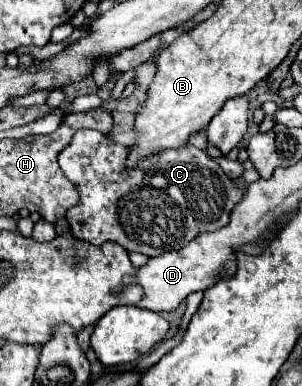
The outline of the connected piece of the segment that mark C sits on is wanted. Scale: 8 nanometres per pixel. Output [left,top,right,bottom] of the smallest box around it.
[58,128,242,256]

